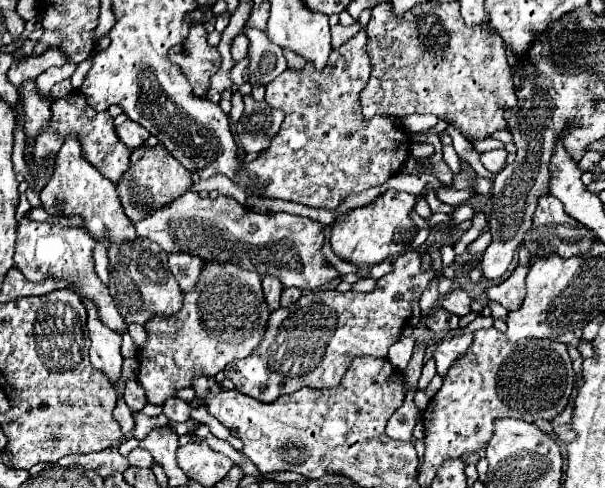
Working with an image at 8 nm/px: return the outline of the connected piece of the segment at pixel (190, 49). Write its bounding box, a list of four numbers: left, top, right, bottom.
[169,24,220,96]

